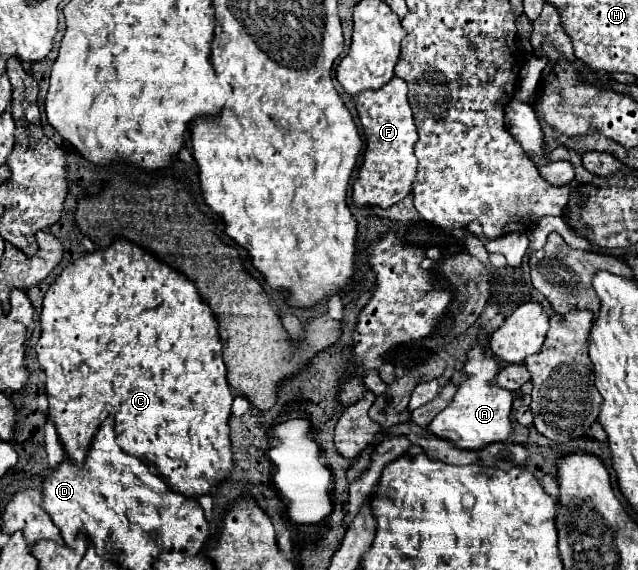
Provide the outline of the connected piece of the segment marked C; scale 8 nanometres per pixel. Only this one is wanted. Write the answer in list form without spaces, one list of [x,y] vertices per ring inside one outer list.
[[[114,238],[110,246],[80,256],[56,276],[44,294],[40,324],[42,334],[36,354],[46,372],[48,416],[56,424],[66,456],[82,464],[94,432],[114,412],[114,430],[120,448],[140,458],[174,492],[198,498],[230,474],[228,420],[234,396],[222,362],[218,320],[202,304],[198,288],[186,276],[174,272],[174,268],[138,244]]]

